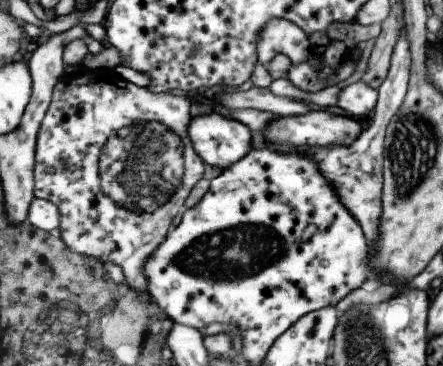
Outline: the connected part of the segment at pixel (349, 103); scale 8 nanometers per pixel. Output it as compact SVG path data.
M360 80L340 90L336 107L350 114L350 118L366 123L375 111L378 96L376 89Z

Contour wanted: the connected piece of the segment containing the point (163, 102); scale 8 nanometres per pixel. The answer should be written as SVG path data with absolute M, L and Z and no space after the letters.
M84 65L75 66L74 72L67 74L56 86L54 99L43 123L38 146L37 159L37 198L54 202L63 214L63 226L59 234L63 240L76 252L88 257L102 259L105 264L114 263L123 268L126 282L136 291L148 291L149 282L143 272L144 264L155 254L155 251L169 238L174 230L174 218L184 210L186 200L190 198L194 186L204 178L206 174L206 162L195 150L191 125L195 118L192 117L193 98L181 92L159 93L146 87L140 87L134 82L126 80L112 69L88 69Z

